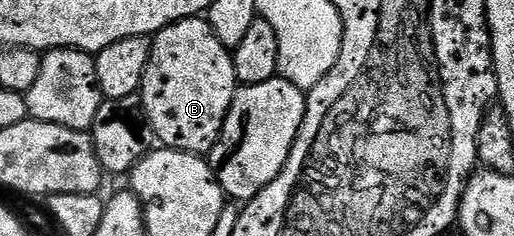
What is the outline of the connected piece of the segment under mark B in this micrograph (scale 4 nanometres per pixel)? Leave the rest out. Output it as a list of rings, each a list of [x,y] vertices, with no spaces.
[[[203,17],[182,19],[155,32],[141,98],[155,138],[164,148],[201,156],[214,151],[237,90],[231,56]]]

